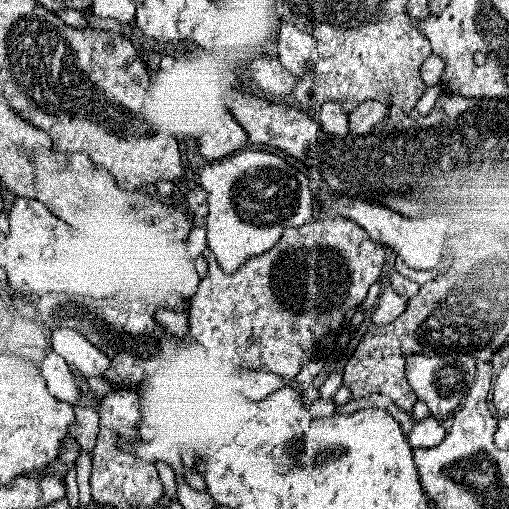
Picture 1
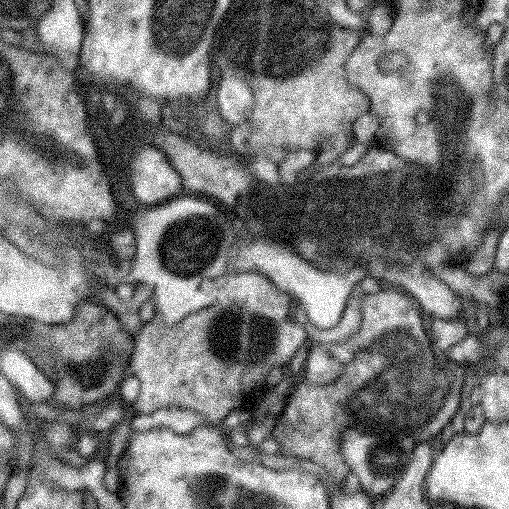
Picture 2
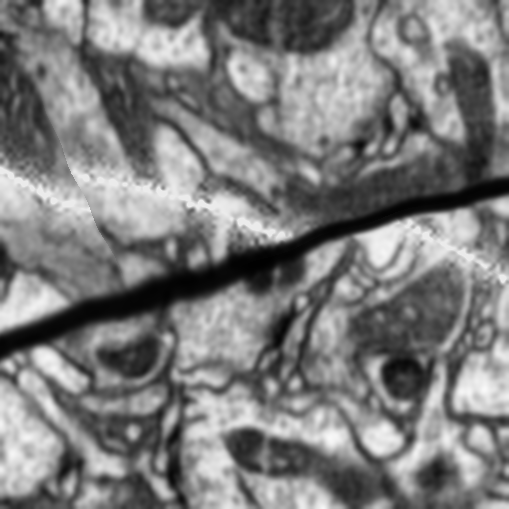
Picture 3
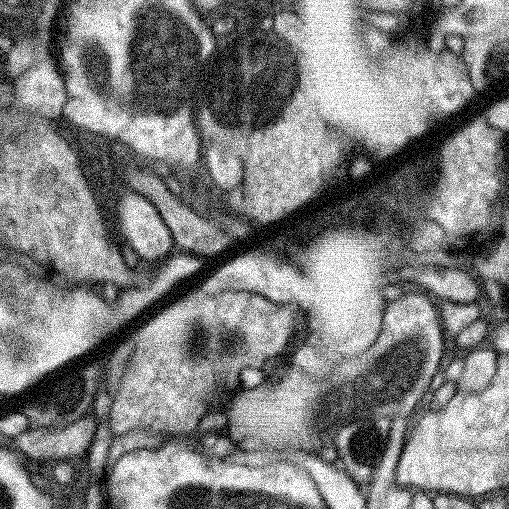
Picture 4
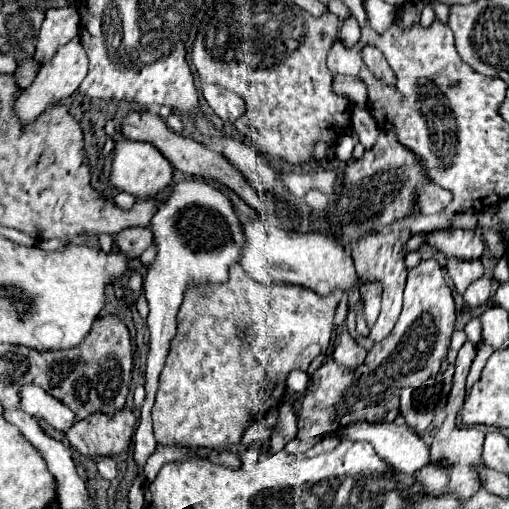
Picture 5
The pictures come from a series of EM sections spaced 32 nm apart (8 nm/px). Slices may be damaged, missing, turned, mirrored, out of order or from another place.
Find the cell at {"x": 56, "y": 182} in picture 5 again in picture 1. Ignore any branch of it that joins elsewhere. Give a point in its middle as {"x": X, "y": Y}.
{"x": 87, "y": 88}

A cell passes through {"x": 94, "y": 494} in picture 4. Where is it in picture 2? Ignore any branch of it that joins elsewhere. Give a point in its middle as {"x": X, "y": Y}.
{"x": 111, "y": 477}

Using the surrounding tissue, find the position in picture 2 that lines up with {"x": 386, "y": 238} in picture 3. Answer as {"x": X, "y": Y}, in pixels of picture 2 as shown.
{"x": 328, "y": 293}

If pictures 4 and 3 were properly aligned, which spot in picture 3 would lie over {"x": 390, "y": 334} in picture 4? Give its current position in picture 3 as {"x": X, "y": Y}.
{"x": 424, "y": 268}

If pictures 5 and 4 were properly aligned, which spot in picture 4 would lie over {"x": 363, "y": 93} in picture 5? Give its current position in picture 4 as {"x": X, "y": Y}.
{"x": 363, "y": 141}

